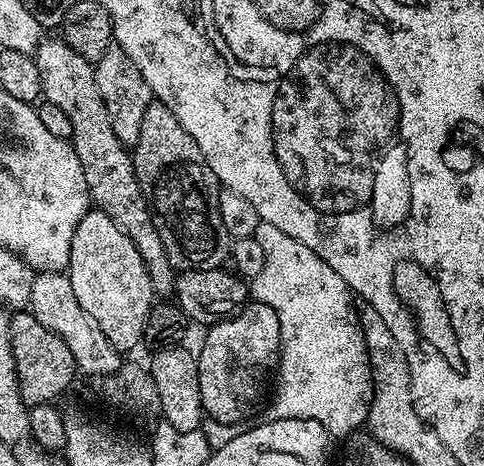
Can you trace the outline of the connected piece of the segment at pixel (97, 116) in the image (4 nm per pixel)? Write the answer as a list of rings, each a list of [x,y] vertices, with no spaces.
[[[60,39],[42,40],[35,50],[35,60],[44,100],[55,103],[55,107],[60,107],[67,119],[71,119],[71,144],[75,155],[79,155],[79,163],[83,163],[90,202],[103,210],[111,223],[115,223],[115,227],[119,227],[119,231],[123,231],[123,235],[135,243],[135,251],[139,251],[147,267],[154,294],[161,299],[168,298],[165,296],[168,293],[170,296],[177,284],[177,273],[171,259],[167,259],[163,239],[159,239],[149,200],[137,182],[130,150],[117,138],[111,127],[105,100],[99,95],[99,87],[95,83],[94,66],[83,59],[79,51],[71,51],[71,47],[67,47],[67,43]]]

